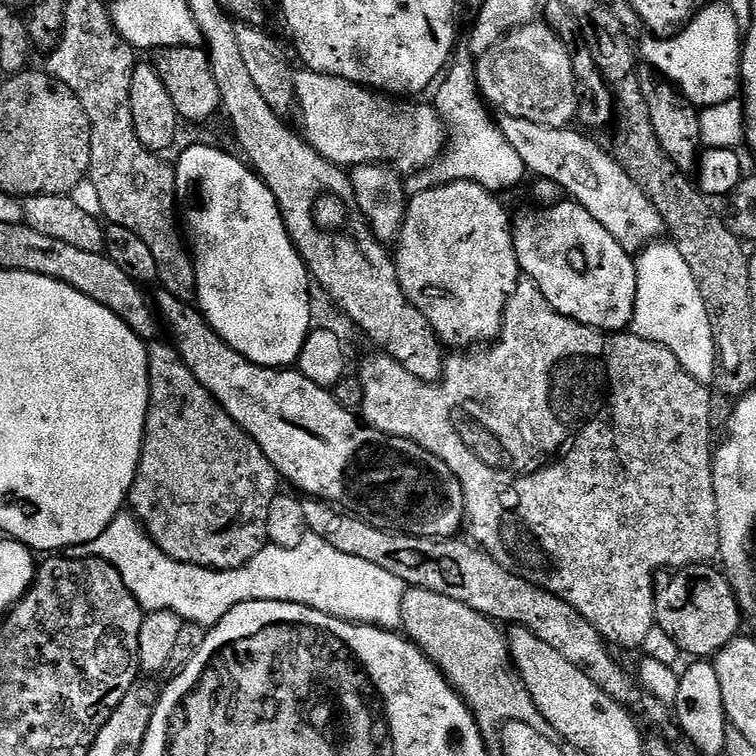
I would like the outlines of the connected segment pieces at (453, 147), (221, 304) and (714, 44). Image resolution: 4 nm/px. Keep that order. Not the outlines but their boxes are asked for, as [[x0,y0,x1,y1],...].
[[406,51,526,194],[174,144,314,368],[644,24,740,109]]

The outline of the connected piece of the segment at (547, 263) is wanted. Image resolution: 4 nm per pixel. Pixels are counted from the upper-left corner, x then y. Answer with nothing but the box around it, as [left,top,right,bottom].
[510,203,634,332]

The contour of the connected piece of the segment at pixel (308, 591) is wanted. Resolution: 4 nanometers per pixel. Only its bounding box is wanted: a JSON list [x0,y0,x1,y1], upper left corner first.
[83,511,406,630]

